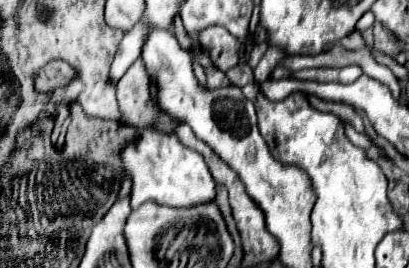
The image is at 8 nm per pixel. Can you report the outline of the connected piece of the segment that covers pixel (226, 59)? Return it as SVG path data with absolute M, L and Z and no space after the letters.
M210 27L208 29L208 39L204 35L206 35L206 31L200 33L200 43L210 45L210 49L212 49L212 63L220 71L226 73L228 69L238 65L238 61L240 61L240 57L238 57L240 41L238 39L232 39L232 35L224 27Z

